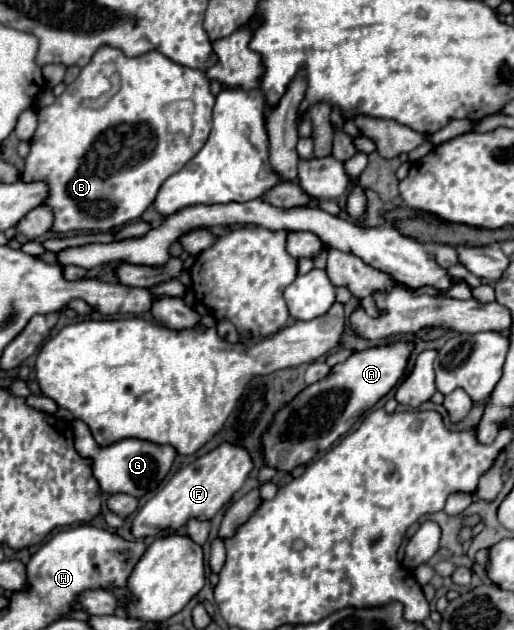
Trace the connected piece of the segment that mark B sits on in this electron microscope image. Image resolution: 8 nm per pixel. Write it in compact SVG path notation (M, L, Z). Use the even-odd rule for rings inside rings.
M103 47L99 57L93 61L103 59L105 73L115 71L121 77L119 91L103 105L103 107L85 107L83 99L79 99L75 83L65 89L63 95L55 99L53 105L37 109L39 127L31 139L31 151L25 159L25 171L21 173L23 181L45 181L51 187L51 195L45 201L55 215L53 231L109 231L113 227L121 227L125 223L141 219L145 209L149 209L165 183L173 173L185 167L189 159L197 155L197 151L207 141L211 131L211 111L215 97L209 91L209 79L199 69L189 69L183 65L173 63L165 55L157 51L149 51L141 57L125 57L119 49ZM177 101L193 103L193 123L197 131L185 133L169 133L165 107Z

